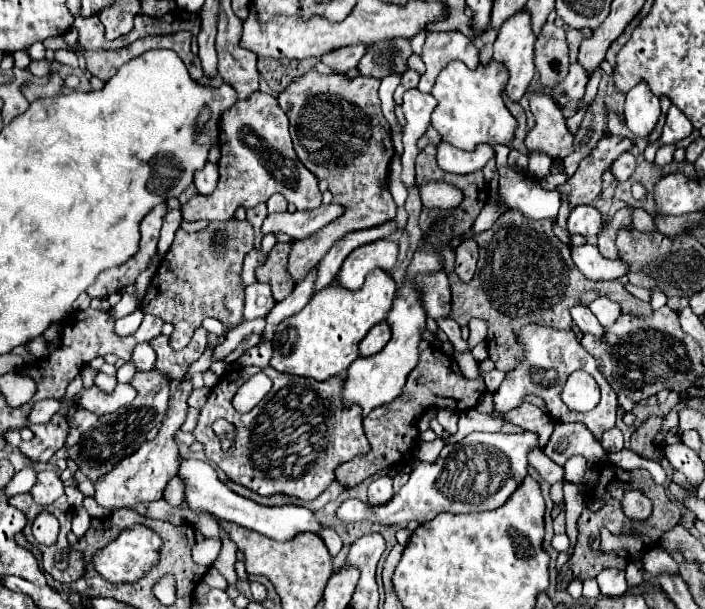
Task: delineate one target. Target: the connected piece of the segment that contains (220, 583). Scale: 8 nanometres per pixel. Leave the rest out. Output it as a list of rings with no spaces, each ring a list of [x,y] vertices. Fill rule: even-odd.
[[[208,568],[208,572],[204,574],[202,582],[204,582],[204,584],[208,584],[210,588],[220,588],[220,590],[226,590],[226,588],[228,588],[226,578],[224,578],[216,568]]]

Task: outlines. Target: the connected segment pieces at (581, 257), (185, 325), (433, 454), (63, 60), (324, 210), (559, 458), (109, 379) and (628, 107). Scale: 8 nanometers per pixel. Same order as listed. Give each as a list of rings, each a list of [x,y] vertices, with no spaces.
[[[590,242],[572,248],[572,260],[578,266],[578,270],[592,280],[616,280],[620,276],[626,276],[628,270],[628,266],[622,260],[602,258],[598,248]]]
[[[228,220],[228,222],[208,222],[206,230],[196,232],[196,234],[188,234],[184,230],[176,232],[176,238],[170,246],[170,250],[164,254],[142,302],[140,302],[140,310],[144,314],[152,314],[156,318],[162,318],[164,322],[172,322],[174,324],[174,332],[170,336],[170,346],[174,350],[182,350],[194,330],[202,324],[204,318],[218,318],[226,328],[234,328],[238,326],[244,318],[242,318],[242,310],[244,310],[244,282],[240,278],[242,274],[242,260],[244,256],[254,248],[254,230],[252,224],[248,220]]]
[[[444,437],[436,438],[431,442],[421,442],[416,449],[415,456],[423,462],[434,462],[445,445]]]
[[[56,50],[54,60],[60,62],[60,64],[66,64],[66,66],[72,66],[72,68],[78,66],[78,56],[74,52],[70,52],[70,50]]]
[[[328,204],[320,206],[316,210],[308,212],[280,212],[280,214],[268,214],[264,224],[262,224],[262,234],[270,232],[284,232],[290,238],[308,238],[310,234],[316,234],[320,228],[330,224],[334,218],[338,218],[344,212],[342,206],[338,204]]]
[[[556,422],[556,428],[544,448],[544,454],[556,464],[564,466],[564,462],[576,454],[590,458],[590,462],[596,462],[608,452],[602,448],[602,444],[590,438],[590,430],[586,430],[582,422],[574,422],[574,424]]]
[[[99,372],[95,377],[94,384],[105,392],[112,392],[117,385],[117,379],[116,376]]]
[[[640,82],[626,94],[622,118],[636,138],[650,136],[650,132],[658,122],[658,116],[660,116],[660,102],[654,94],[650,94],[650,88],[646,84]]]

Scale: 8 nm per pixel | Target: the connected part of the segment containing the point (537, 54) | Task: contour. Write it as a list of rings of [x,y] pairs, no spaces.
[[[544,24],[534,46],[534,64],[540,72],[540,82],[546,90],[552,90],[556,82],[568,74],[568,46],[564,28],[556,24]]]

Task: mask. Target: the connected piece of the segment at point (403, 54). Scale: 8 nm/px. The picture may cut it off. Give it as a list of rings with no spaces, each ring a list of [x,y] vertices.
[[[406,38],[382,40],[370,46],[370,52],[366,52],[358,64],[358,72],[362,76],[374,78],[384,78],[388,74],[404,74],[408,70],[406,62],[410,56],[412,56],[410,40]]]

